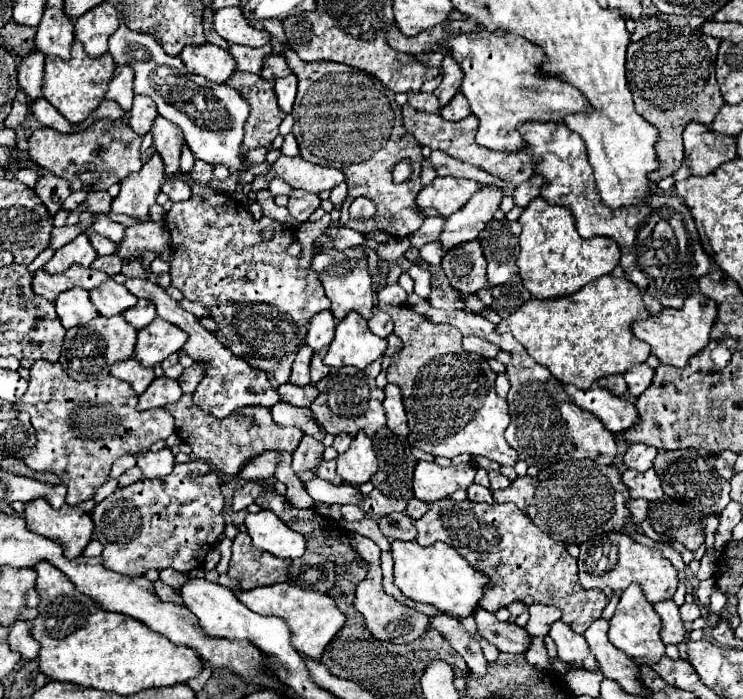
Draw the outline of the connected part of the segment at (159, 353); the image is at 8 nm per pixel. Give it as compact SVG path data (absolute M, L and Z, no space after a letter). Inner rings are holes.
M156 317L148 327L138 331L138 343L134 349L134 359L138 359L144 367L154 367L156 363L162 363L170 353L176 353L186 343L188 335L164 321L162 317Z

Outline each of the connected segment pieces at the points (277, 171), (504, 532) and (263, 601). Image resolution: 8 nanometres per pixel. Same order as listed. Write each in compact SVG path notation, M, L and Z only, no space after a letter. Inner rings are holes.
M278 157L278 161L272 165L272 171L268 175L254 177L252 189L260 191L268 187L268 183L274 177L284 179L288 185L292 185L292 189L304 189L308 193L322 193L326 189L330 191L342 181L346 181L340 169L314 165L310 161L304 161L302 157Z
M440 499L432 503L430 511L416 521L418 543L432 545L442 541L454 547L474 569L490 577L484 589L480 607L496 613L500 607L508 607L514 601L534 605L554 605L562 611L562 619L576 633L584 633L588 625L600 619L608 597L600 589L586 591L578 581L576 559L566 551L566 545L554 541L542 533L532 519L512 503L474 503L474 501L452 501Z
M276 583L276 585L270 585L270 587L256 587L252 591L234 589L234 593L254 613L284 617L284 621L292 629L292 645L300 653L304 653L306 657L310 657L310 659L320 659L322 653L324 653L324 649L326 649L326 645L330 643L330 639L344 625L344 615L340 613L340 609L336 607L336 603L328 595L324 595L324 593L304 591L304 589L292 587L288 583Z

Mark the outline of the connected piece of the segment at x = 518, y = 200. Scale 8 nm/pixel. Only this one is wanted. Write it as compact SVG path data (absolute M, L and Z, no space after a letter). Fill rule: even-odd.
M534 175L532 179L524 181L524 185L518 185L518 189L514 191L514 203L518 207L528 207L530 201L534 201L540 195L540 187L542 187L542 177Z

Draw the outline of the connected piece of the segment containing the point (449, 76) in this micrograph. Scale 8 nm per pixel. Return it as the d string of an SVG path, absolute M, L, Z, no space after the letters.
M450 55L444 57L442 69L444 69L444 79L442 79L440 87L434 91L434 95L436 95L438 101L440 101L440 107L444 107L444 105L450 103L450 99L458 93L460 83L462 83L462 77L464 77L460 65L458 65Z

